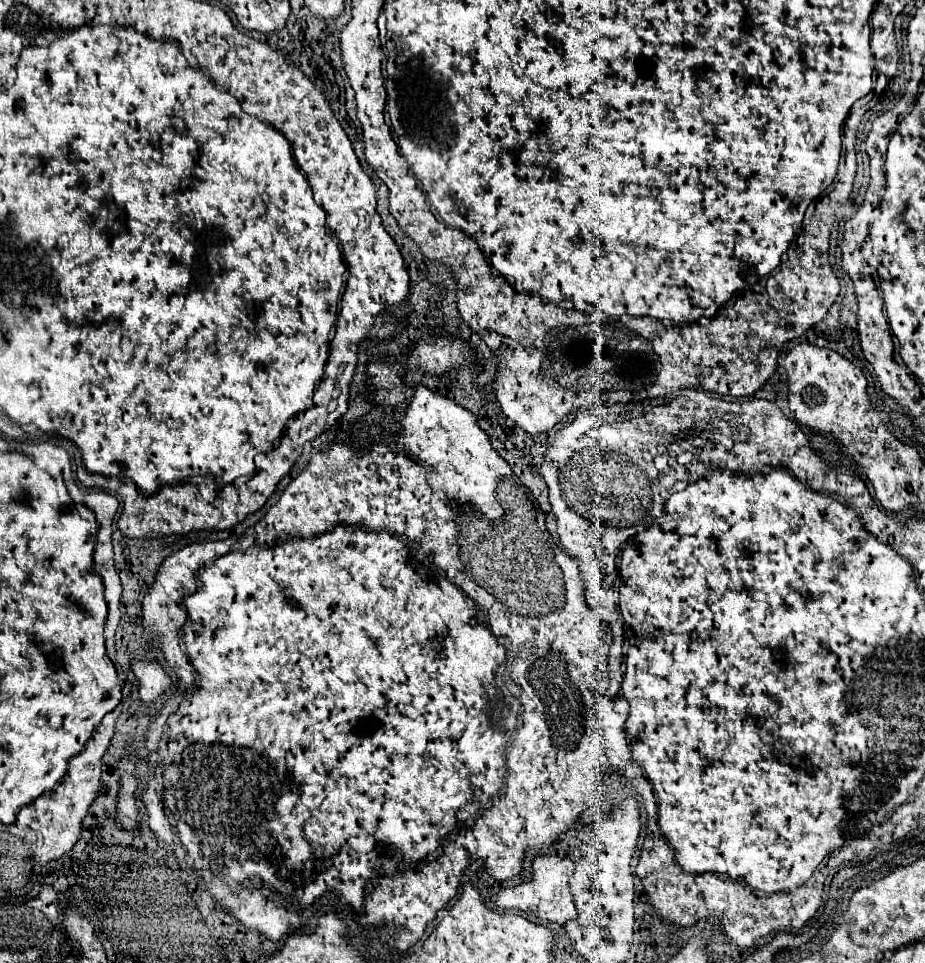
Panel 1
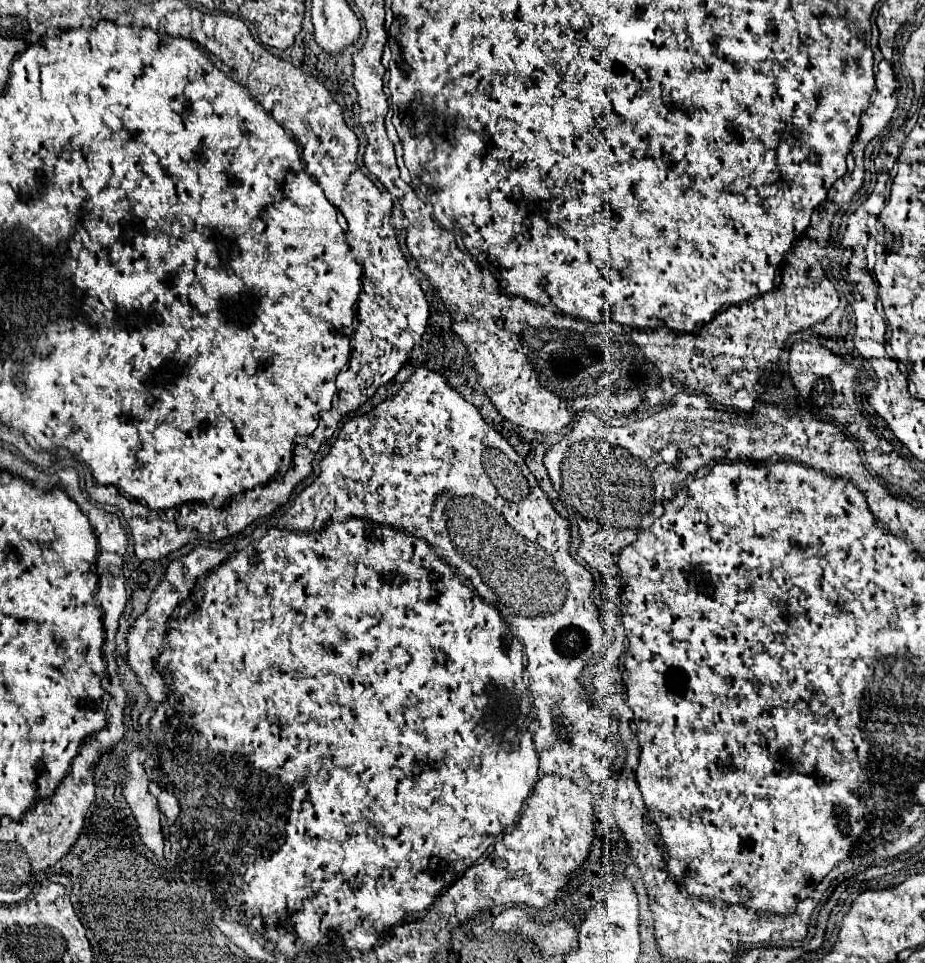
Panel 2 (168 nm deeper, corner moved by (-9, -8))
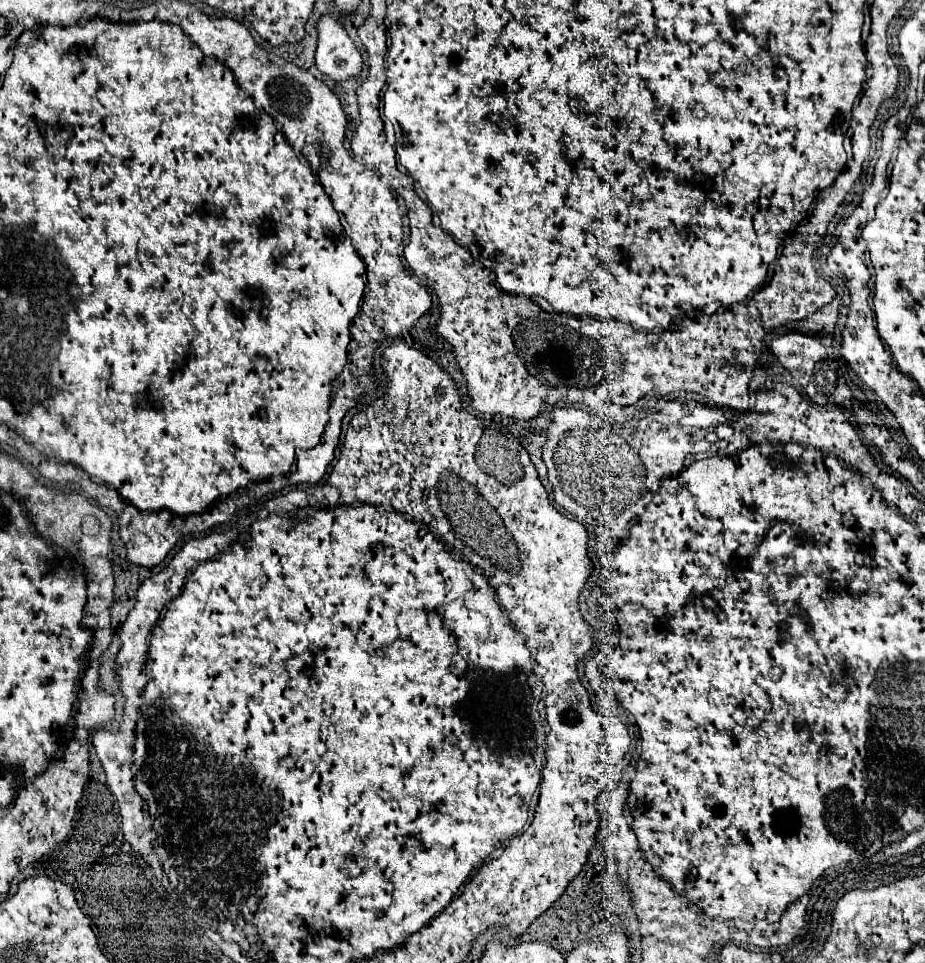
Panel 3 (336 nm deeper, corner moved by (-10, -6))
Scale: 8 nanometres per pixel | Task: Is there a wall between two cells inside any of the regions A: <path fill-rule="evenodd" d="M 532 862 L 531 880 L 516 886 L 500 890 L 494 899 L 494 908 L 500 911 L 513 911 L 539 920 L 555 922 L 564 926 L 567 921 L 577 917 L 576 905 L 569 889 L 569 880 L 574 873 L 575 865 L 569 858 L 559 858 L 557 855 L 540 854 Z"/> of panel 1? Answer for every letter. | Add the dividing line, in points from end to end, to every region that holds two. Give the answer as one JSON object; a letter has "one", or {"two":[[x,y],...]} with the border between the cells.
{"A":"one"}

